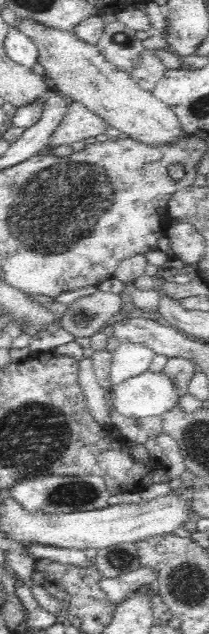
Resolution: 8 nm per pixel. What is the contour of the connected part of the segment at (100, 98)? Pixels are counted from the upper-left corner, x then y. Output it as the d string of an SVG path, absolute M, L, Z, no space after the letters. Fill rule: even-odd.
M21 19L16 29L31 38L37 46L39 50L38 63L43 66L46 75L51 79L51 86L64 97L71 97L73 101L82 103L89 111L92 111L95 115L103 119L108 127L115 127L115 129L119 129L120 133L125 133L127 137L153 149L173 147L179 141L190 137L181 127L178 117L171 108L167 107L162 101L159 101L152 92L141 89L127 72L121 71L114 65L111 65L105 59L105 56L99 53L96 45L81 41L69 31L59 31L52 27L45 27L30 19Z

